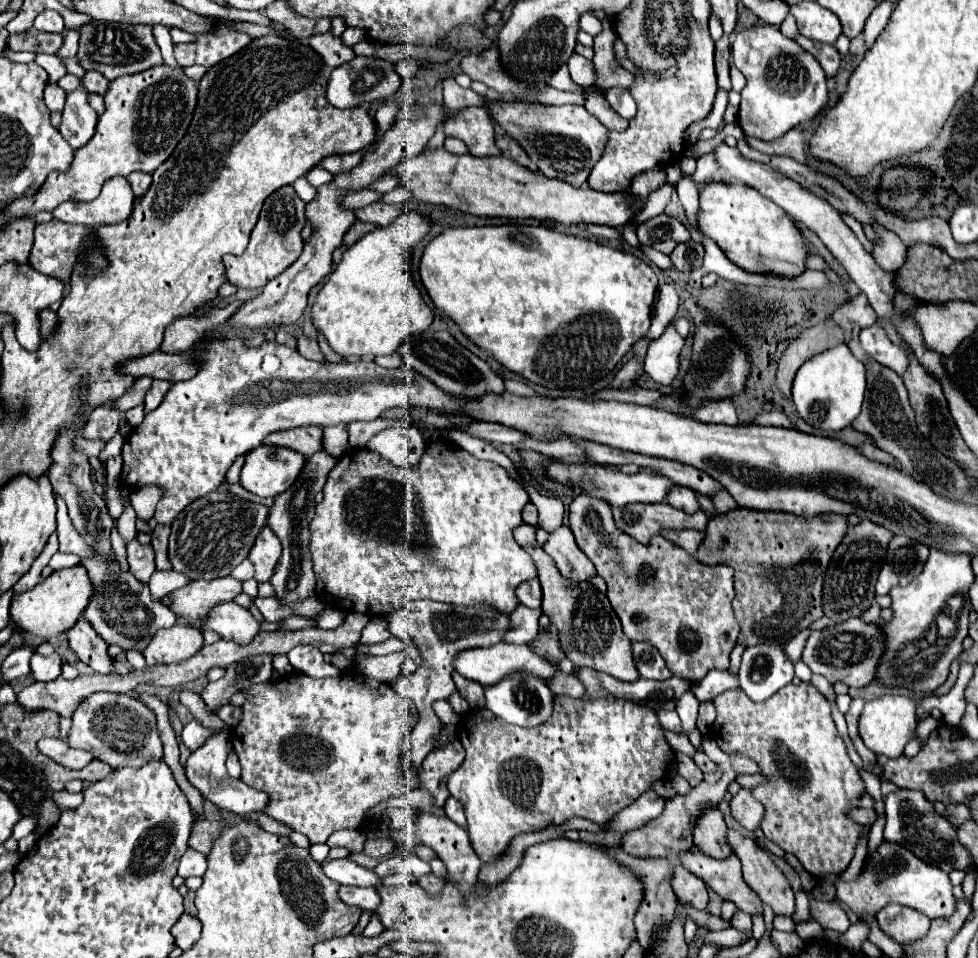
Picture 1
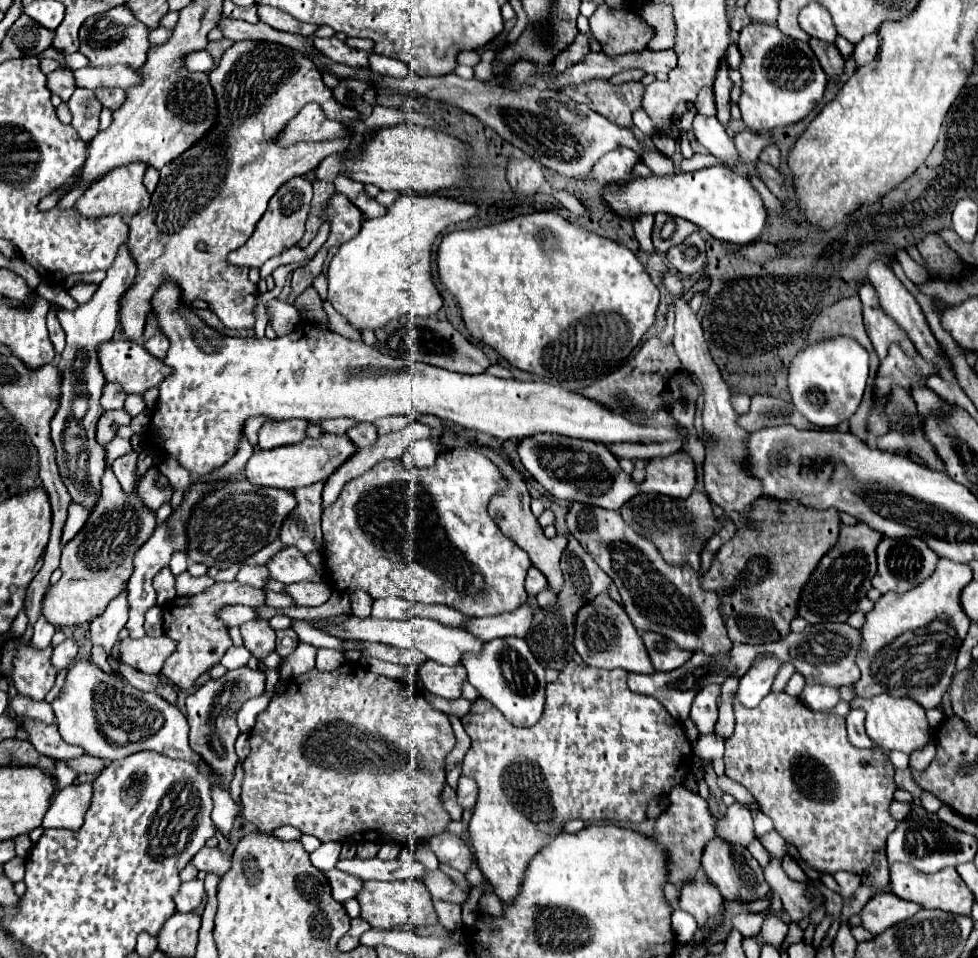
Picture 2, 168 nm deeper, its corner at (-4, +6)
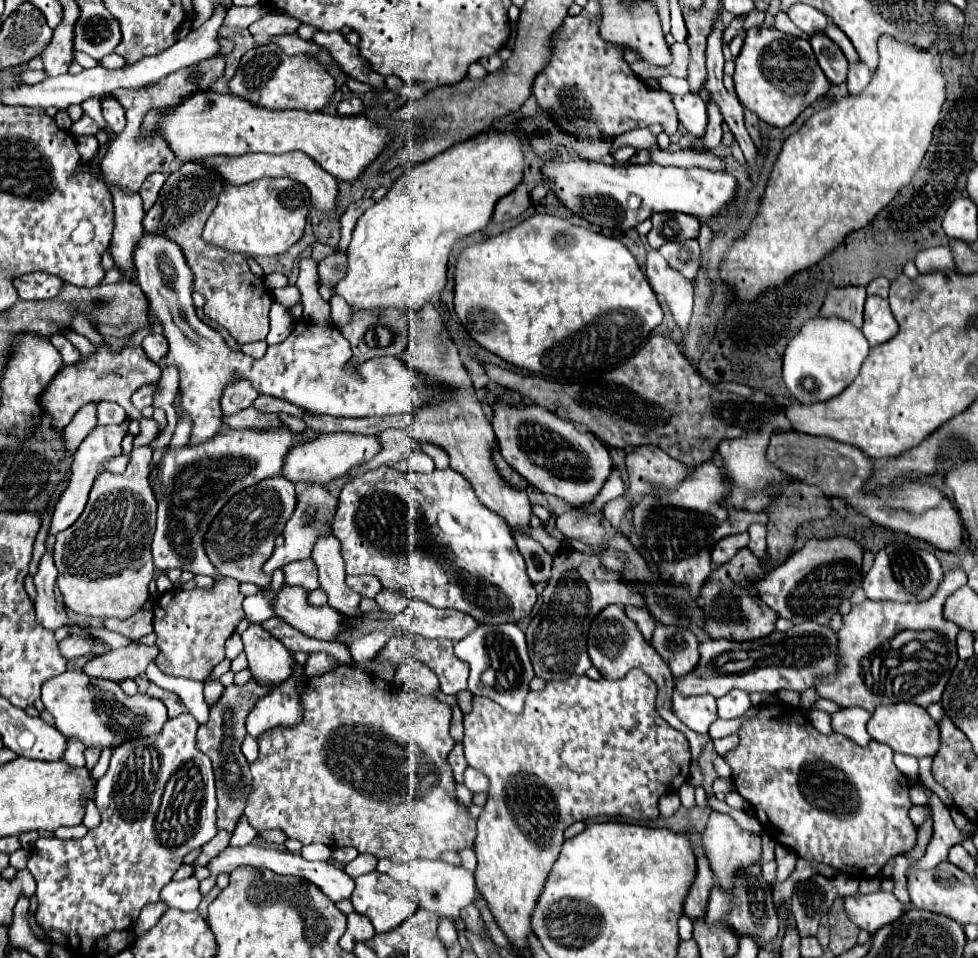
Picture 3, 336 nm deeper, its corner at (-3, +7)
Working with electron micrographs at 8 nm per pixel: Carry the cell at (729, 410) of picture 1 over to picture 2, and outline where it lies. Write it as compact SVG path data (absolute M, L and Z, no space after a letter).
M667 270L665 272L665 284L669 288L669 292L675 296L675 352L681 360L681 364L685 366L685 370L699 380L699 384L703 386L703 428L708 436L708 442L705 450L705 466L703 466L703 482L705 492L709 496L711 502L715 502L717 506L721 506L727 516L739 524L743 522L743 518L739 516L739 512L747 510L751 506L751 502L755 498L761 496L761 486L755 484L755 480L747 478L745 472L745 458L747 458L747 450L745 450L745 440L747 440L747 432L737 426L737 418L739 414L733 410L731 406L731 392L729 386L725 384L717 364L713 362L709 350L707 350L707 342L703 338L703 328L701 322L697 320L697 316L691 312L689 304L683 300L681 290L683 284L681 280L675 276L675 270Z

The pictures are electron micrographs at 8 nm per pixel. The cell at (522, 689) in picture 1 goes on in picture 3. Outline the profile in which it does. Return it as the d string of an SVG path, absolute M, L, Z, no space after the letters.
M480 623L472 633L468 633L468 637L454 643L454 653L458 659L470 665L468 689L472 695L488 697L514 715L522 711L524 699L528 695L528 683L534 677L534 671L526 651L526 637L518 625Z

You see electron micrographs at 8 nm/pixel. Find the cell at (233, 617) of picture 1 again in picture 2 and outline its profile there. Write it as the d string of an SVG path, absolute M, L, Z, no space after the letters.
M255 618L241 624L241 636L245 648L251 650L253 656L259 660L263 660L269 652L275 650L275 630L263 618Z

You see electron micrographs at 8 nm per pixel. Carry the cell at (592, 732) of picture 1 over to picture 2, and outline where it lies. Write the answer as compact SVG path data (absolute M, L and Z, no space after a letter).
M575 660L569 662L561 670L559 680L547 684L543 716L529 728L517 728L507 722L485 698L475 700L461 722L471 738L471 748L463 760L463 776L473 778L479 788L479 798L469 822L469 838L483 876L493 886L493 892L505 902L517 896L527 864L541 846L563 830L565 822L573 818L643 822L647 802L653 796L669 794L681 784L681 764L683 778L691 770L691 742L681 722L675 722L675 718L671 720L669 712L655 698L631 692L627 688L625 670L583 668Z

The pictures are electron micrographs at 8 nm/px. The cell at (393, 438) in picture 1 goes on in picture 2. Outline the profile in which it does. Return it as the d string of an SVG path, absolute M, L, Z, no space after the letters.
M421 440L421 442L413 442L413 446L409 446L409 450L405 450L401 460L409 470L415 470L415 468L433 466L437 454L439 454L439 450L433 442Z

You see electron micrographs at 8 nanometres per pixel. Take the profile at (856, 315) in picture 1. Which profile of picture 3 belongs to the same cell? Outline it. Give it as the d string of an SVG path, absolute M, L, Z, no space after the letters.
M878 277L868 283L868 295L878 295L878 297L888 297L888 279Z

